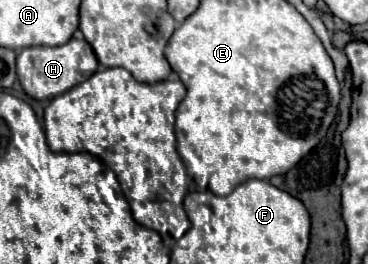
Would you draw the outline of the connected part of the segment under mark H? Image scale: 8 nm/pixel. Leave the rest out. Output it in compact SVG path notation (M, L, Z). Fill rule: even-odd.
M72 38L64 46L32 46L18 54L18 80L24 92L36 100L54 98L72 86L88 80L98 70L98 58L86 40Z

